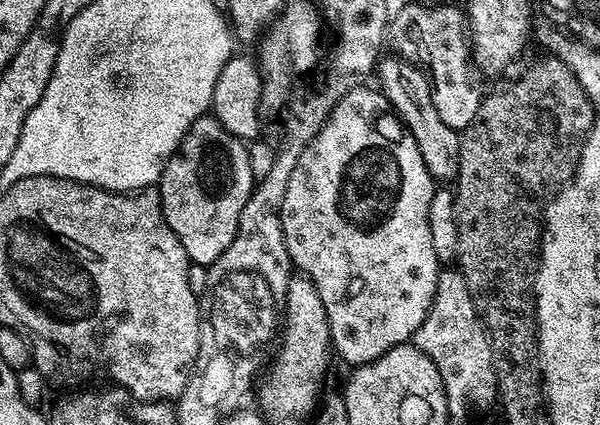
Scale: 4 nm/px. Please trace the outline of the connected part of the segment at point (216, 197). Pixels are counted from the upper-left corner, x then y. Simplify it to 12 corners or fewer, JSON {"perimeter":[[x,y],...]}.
{"perimeter":[[212,114],[165,162],[163,217],[190,264],[235,241],[248,146]]}

